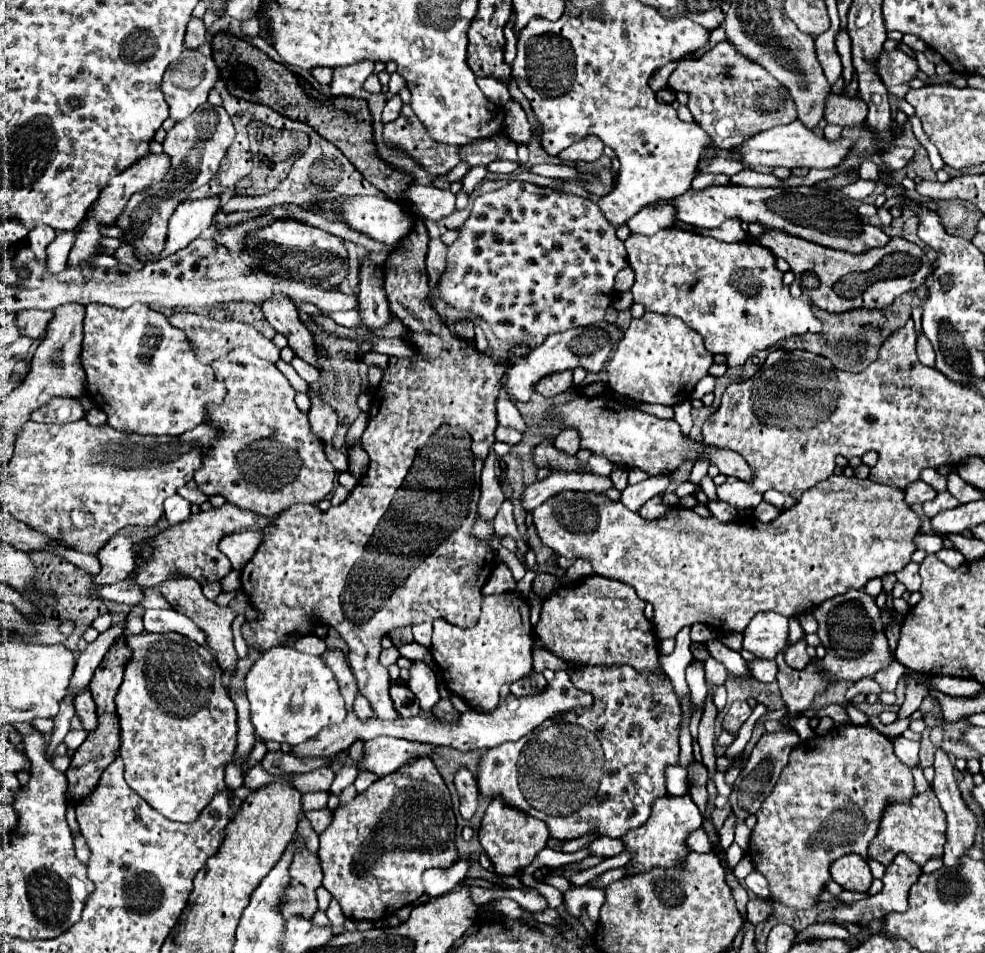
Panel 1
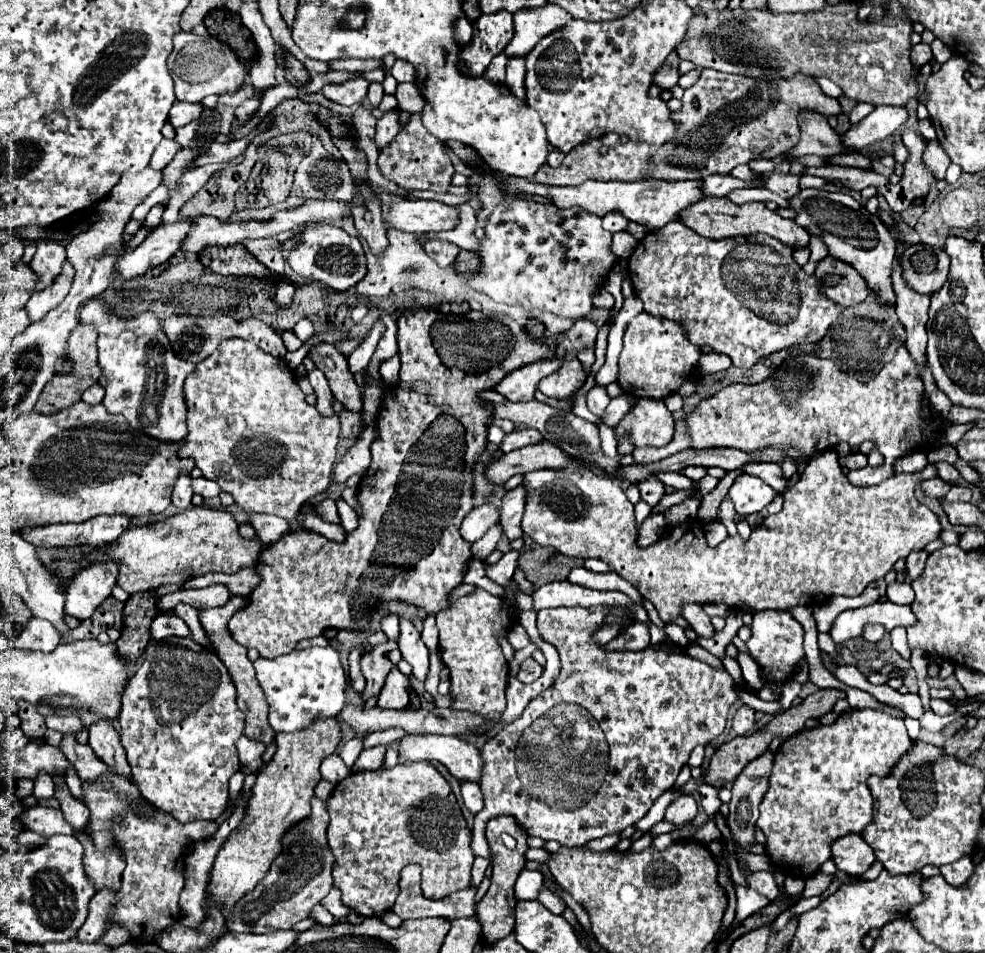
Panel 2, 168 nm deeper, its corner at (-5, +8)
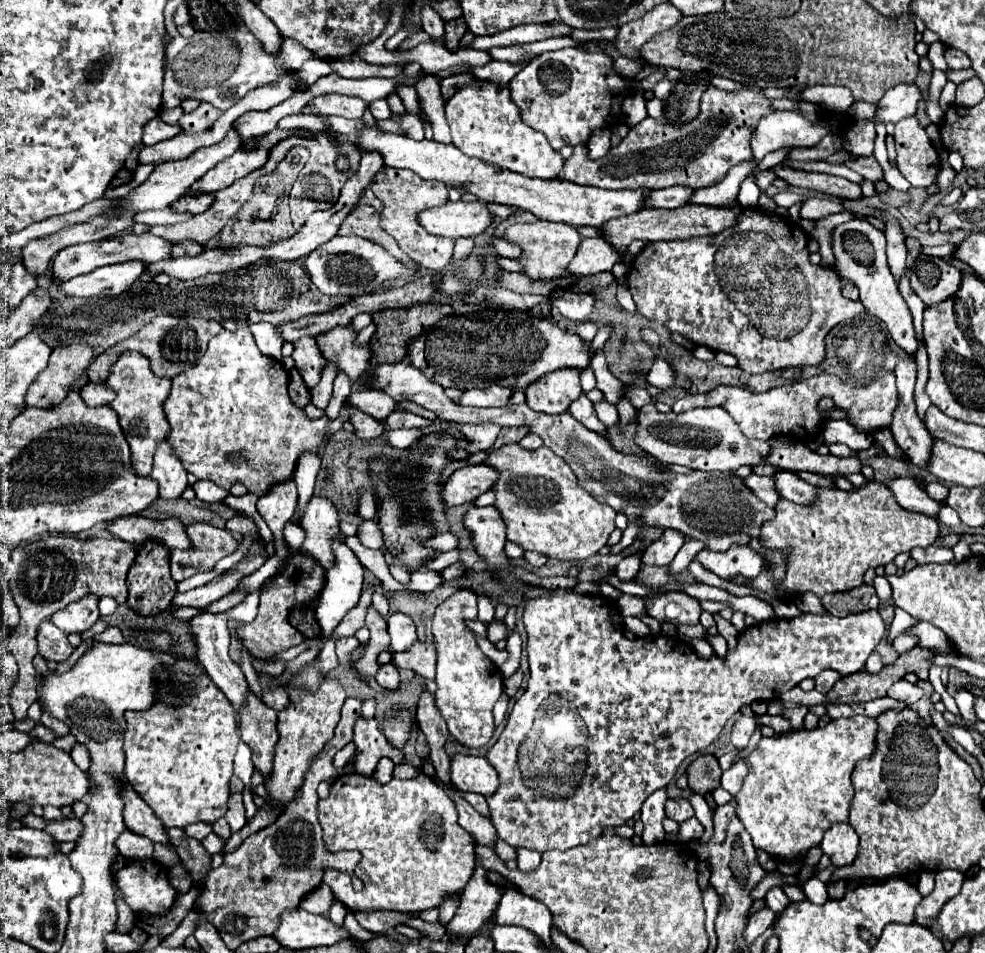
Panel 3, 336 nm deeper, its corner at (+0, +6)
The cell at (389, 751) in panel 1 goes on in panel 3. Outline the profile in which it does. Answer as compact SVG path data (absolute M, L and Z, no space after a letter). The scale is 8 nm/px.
M454 754L450 762L452 786L460 792L478 792L482 796L490 796L498 788L498 774L482 756Z

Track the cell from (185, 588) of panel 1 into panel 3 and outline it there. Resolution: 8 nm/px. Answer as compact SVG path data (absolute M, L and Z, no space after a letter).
M250 688L246 702L238 708L240 718L240 738L252 750L254 766L268 776L272 770L274 758L274 744L278 742L276 732L276 712L268 708Z

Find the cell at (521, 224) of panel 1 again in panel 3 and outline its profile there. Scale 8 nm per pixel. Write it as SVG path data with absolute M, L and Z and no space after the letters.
M536 220L532 224L512 224L512 226L508 226L506 232L504 232L504 240L520 246L522 254L516 260L524 266L524 270L522 270L524 276L528 276L532 282L536 282L536 280L548 280L550 282L550 280L560 280L564 276L570 276L568 264L576 256L578 246L584 238L582 238L582 234L578 232L576 226L568 226L564 222Z

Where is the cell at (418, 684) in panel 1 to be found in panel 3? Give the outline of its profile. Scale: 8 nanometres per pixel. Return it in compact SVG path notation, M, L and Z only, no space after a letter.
M394 612L388 618L388 632L392 638L392 650L394 652L406 652L418 640L414 622L410 620L410 616L400 614L400 612Z

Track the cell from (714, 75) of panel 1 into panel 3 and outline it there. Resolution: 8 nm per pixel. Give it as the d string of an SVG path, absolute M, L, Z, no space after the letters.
M708 86L700 100L700 112L694 120L682 126L672 126L648 116L646 120L636 124L616 148L610 148L608 154L598 160L592 160L588 156L586 144L578 144L572 156L564 160L564 172L560 172L558 178L570 180L574 184L612 190L640 186L658 190L678 184L690 186L694 190L706 188L720 182L732 166L754 160L750 142L756 124L760 122L760 118L772 112L772 98L758 90L722 90L716 86Z

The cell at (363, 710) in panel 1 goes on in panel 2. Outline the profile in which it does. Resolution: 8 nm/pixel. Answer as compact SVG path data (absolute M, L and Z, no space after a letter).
M359 644L349 654L349 680L351 680L351 686L355 688L357 694L365 688L365 676L361 672L361 666L359 666L359 660L363 656L363 650L365 650L365 646Z

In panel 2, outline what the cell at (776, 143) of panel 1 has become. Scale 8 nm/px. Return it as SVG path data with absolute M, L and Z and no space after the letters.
M875 106L875 110L867 118L863 118L859 124L851 126L845 132L843 144L849 146L851 150L859 150L873 142L885 140L907 118L909 118L909 112L905 106Z

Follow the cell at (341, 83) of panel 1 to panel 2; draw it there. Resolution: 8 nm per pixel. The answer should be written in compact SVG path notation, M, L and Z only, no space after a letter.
M355 78L343 84L327 84L323 86L323 96L335 104L341 106L353 106L353 104L361 104L367 98L367 88L369 82L363 78Z

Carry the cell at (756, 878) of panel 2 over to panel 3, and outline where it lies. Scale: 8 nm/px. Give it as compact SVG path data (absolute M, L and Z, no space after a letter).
M778 886L770 888L768 894L766 894L766 906L768 906L770 910L774 910L774 912L782 912L788 902L790 902L790 900L788 900L786 894L782 892L782 888L778 888Z

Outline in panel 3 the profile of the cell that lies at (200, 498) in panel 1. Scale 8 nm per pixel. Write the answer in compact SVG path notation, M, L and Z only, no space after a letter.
M196 482L196 484L192 484L192 490L196 492L196 498L198 500L202 500L202 502L222 502L226 496L228 496L228 492L226 490L222 490L222 488L218 488L216 484L212 484L212 482Z

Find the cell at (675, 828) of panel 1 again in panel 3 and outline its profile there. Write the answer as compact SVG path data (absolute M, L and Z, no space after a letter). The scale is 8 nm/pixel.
M672 798L666 802L666 816L680 824L694 816L694 808L686 798Z

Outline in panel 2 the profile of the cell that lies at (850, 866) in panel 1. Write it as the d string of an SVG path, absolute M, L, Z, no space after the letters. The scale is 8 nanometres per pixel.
M845 834L837 838L833 844L831 860L845 874L863 874L875 862L873 848L863 842L859 834Z

